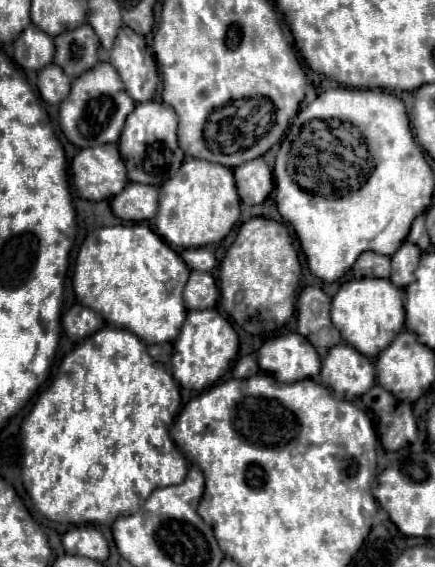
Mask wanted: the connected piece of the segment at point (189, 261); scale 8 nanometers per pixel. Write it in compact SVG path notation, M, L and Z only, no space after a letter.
M200 247L200 249L186 249L182 253L182 259L186 261L186 265L190 269L196 269L196 271L212 271L212 267L216 265L216 257L212 251L208 251L206 247Z

